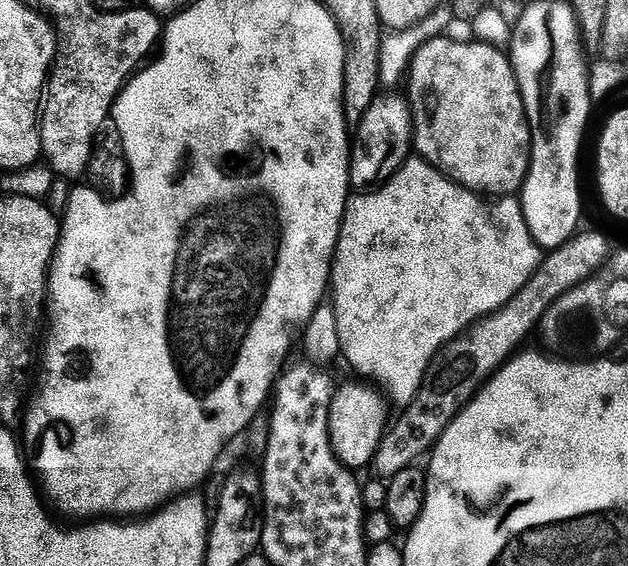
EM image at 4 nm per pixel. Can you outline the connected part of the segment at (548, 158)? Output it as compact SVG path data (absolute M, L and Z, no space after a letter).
M540 142L540 150L536 150L536 166L528 163L528 179L522 187L522 209L532 238L541 251L558 249L576 237L581 229L580 174L576 171L576 159L577 152L566 151L560 145L548 150L548 146Z

